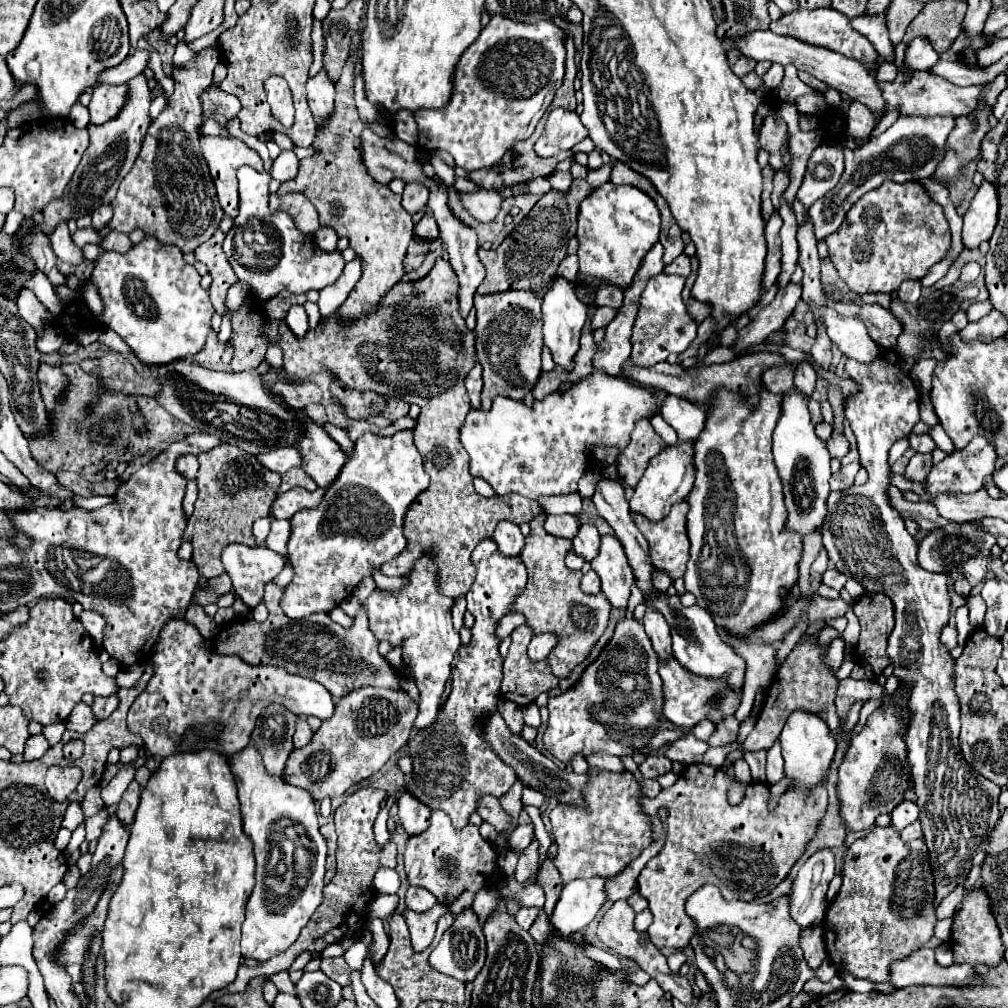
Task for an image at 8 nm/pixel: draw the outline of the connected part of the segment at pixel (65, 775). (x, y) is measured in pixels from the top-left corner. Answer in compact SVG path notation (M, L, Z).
M51 766L46 772L44 783L51 798L63 802L77 788L79 780L81 780L81 770L77 766L67 766L67 768Z

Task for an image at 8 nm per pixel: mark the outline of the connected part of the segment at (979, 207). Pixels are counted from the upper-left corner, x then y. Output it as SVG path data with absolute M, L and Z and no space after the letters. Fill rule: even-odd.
M983 180L967 214L963 216L963 244L967 248L977 248L983 240L991 238L997 224L997 212L997 188L989 180Z

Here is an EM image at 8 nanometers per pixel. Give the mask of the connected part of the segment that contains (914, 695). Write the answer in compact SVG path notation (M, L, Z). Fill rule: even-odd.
M881 356L877 362L871 364L859 364L853 360L847 360L847 372L849 378L859 384L859 392L849 398L849 404L845 408L845 416L851 422L851 430L857 438L857 448L861 454L861 466L867 470L869 478L863 486L857 486L857 494L851 494L851 488L845 488L841 492L841 498L837 498L837 492L831 492L827 498L827 518L823 520L823 546L829 554L829 560L835 564L835 568L849 578L861 582L865 590L869 592L883 592L893 600L895 606L895 628L889 636L887 652L891 656L891 662L895 666L895 676L905 680L911 686L911 698L909 698L909 730L905 732L903 740L907 746L907 758L911 764L911 776L913 776L913 790L917 794L917 806L921 808L919 820L923 826L923 840L929 848L929 862L933 870L935 880L935 898L933 906L939 906L939 902L959 884L967 880L967 874L973 866L973 856L989 842L991 832L995 830L999 822L999 792L1001 788L981 774L973 774L971 766L965 762L961 750L959 750L959 702L953 690L953 658L949 656L947 648L941 644L939 634L941 628L949 620L951 600L947 592L947 576L945 574L933 574L917 564L917 542L905 528L905 518L891 506L889 502L889 486L891 486L891 468L887 464L889 448L895 440L907 436L913 426L919 422L919 394L913 384L913 380L901 372L899 360L895 356Z

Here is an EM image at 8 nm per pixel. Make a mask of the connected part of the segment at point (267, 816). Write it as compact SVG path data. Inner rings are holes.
M251 744L241 754L233 754L229 766L239 788L243 830L255 846L257 860L257 882L247 902L241 952L245 958L263 962L285 952L299 938L301 928L321 904L327 845L319 832L317 810L311 794L303 788L285 784L279 776L271 776L261 762L261 754L257 754ZM299 850L305 854L305 868L295 864Z

